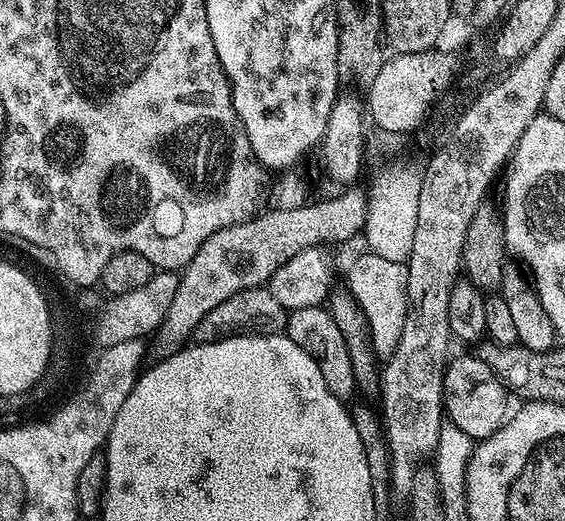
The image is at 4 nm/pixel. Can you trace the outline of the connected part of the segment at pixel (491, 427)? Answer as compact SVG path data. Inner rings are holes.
M476 353L461 354L458 358L453 356L448 359L443 392L444 417L453 422L455 428L459 428L459 432L467 432L467 436L474 440L494 434L507 421L507 415L511 410L510 395L505 383Z

